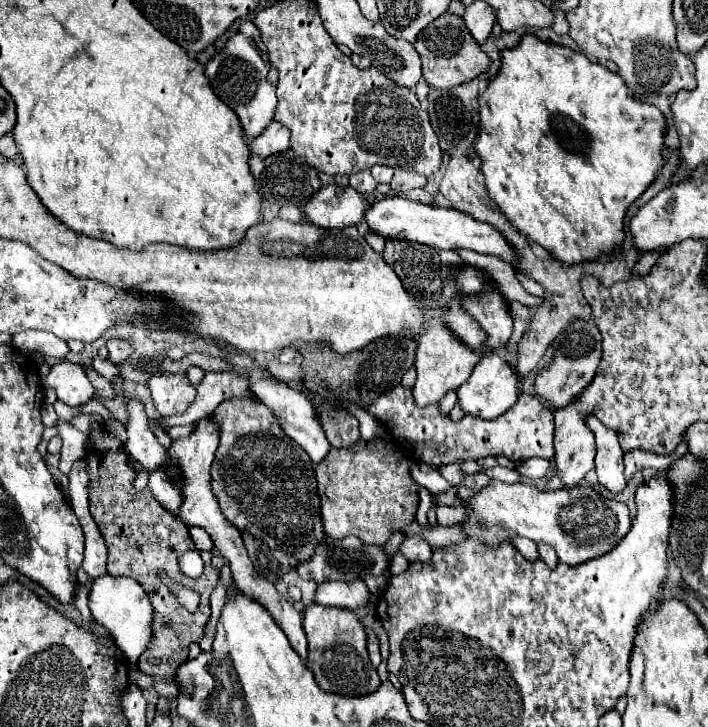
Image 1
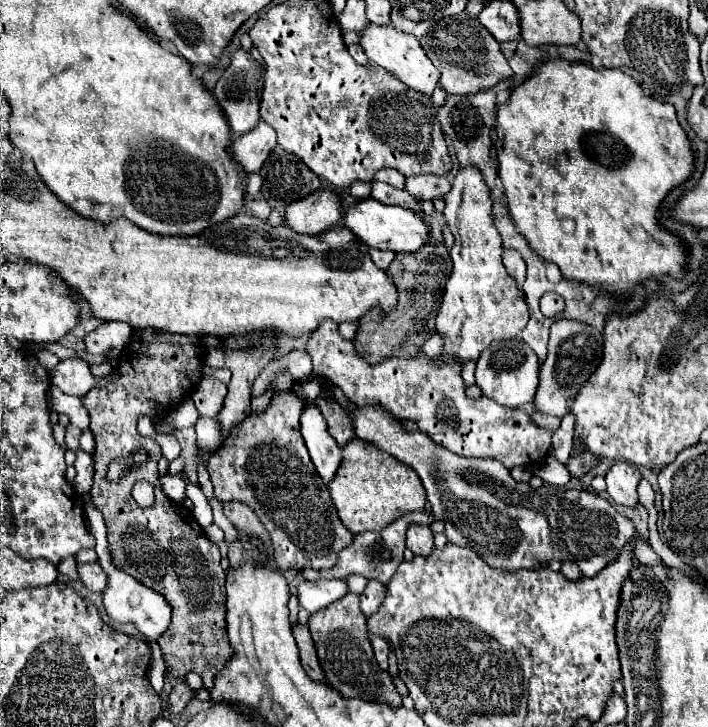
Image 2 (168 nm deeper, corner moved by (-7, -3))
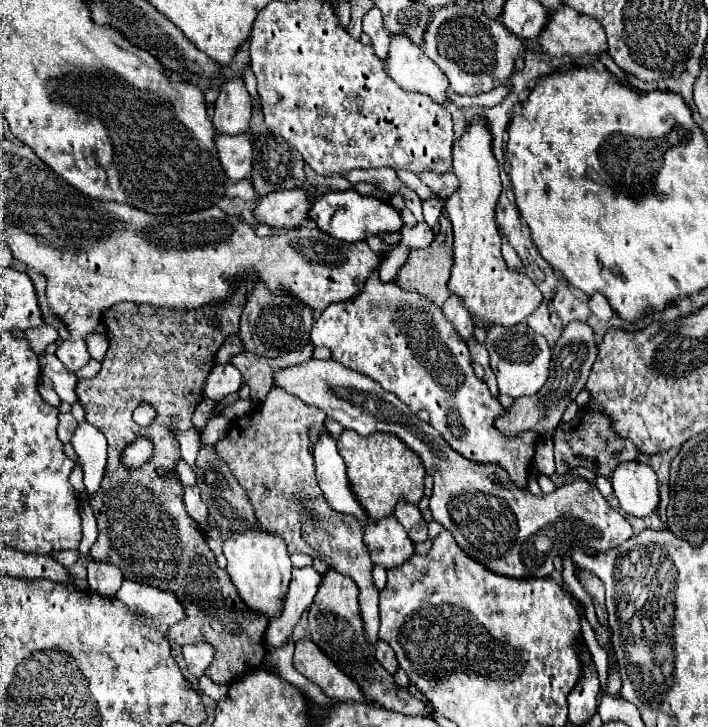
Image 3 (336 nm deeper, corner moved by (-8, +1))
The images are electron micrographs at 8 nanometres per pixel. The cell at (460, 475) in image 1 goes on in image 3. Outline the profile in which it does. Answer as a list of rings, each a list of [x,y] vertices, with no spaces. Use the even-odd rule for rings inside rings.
[[[308,360],[298,366],[290,366],[286,370],[280,370],[274,374],[276,386],[282,386],[284,390],[292,392],[298,396],[302,402],[310,406],[318,406],[320,410],[326,412],[328,418],[334,418],[340,422],[344,428],[358,432],[360,436],[370,436],[372,432],[386,432],[398,436],[412,452],[420,456],[424,462],[426,474],[432,476],[434,480],[434,490],[430,498],[430,512],[438,524],[442,524],[458,542],[458,546],[470,554],[474,560],[484,564],[488,570],[502,574],[502,576],[512,576],[512,578],[542,578],[550,576],[550,566],[552,560],[560,554],[560,550],[566,546],[582,544],[586,548],[592,548],[596,554],[602,554],[610,548],[616,548],[630,540],[634,536],[634,528],[630,522],[616,512],[604,496],[598,492],[596,486],[592,486],[588,480],[578,478],[574,482],[568,482],[564,486],[558,486],[552,494],[544,496],[534,496],[526,488],[518,488],[508,472],[500,464],[478,464],[470,462],[468,458],[462,458],[456,450],[444,442],[444,438],[428,424],[418,420],[414,414],[410,414],[408,406],[404,406],[394,394],[384,392],[378,382],[372,382],[370,378],[364,378],[360,374],[354,374],[346,366],[340,366],[336,360]]]

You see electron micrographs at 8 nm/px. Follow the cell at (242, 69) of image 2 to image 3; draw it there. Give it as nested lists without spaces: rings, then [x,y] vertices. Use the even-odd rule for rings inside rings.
[[[234,78],[222,84],[216,110],[214,110],[214,128],[218,134],[240,134],[248,130],[250,122],[250,94],[242,78]]]

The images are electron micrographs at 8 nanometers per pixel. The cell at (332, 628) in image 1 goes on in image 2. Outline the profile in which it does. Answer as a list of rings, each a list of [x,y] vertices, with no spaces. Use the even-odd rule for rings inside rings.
[[[345,594],[339,598],[339,602],[333,602],[331,606],[311,614],[309,618],[309,632],[315,642],[315,650],[319,656],[319,664],[327,676],[327,682],[341,692],[345,698],[361,698],[367,702],[379,702],[387,704],[391,708],[403,706],[401,696],[389,676],[389,672],[381,670],[367,634],[367,618],[359,608],[359,596],[357,594]]]

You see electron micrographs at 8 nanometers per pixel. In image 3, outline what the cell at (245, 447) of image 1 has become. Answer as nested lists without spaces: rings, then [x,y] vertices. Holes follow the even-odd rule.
[[[274,386],[266,400],[256,408],[256,412],[238,418],[230,424],[230,430],[226,434],[224,440],[220,440],[214,446],[214,452],[218,454],[218,458],[222,458],[232,474],[236,476],[236,480],[240,482],[240,486],[248,492],[248,498],[256,510],[256,516],[262,524],[262,528],[266,532],[278,534],[286,546],[290,554],[308,554],[314,560],[324,560],[326,564],[330,564],[336,572],[352,578],[360,590],[360,612],[362,612],[362,620],[364,620],[364,632],[368,636],[368,640],[372,644],[376,644],[378,640],[378,590],[372,586],[372,568],[374,564],[370,562],[368,550],[362,544],[362,526],[360,522],[356,522],[354,516],[346,516],[336,512],[334,508],[328,506],[322,490],[318,488],[316,482],[316,474],[314,474],[314,458],[312,458],[312,446],[314,440],[322,434],[324,428],[324,420],[326,414],[316,408],[316,406],[308,406],[304,402],[300,402],[300,398],[296,398],[294,394],[286,392],[280,386]]]

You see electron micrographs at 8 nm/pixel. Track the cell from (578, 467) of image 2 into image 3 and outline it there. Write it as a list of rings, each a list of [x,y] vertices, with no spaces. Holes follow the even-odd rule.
[[[580,408],[578,416],[564,424],[560,422],[560,426],[554,432],[554,458],[556,458],[556,472],[560,476],[568,474],[570,468],[582,466],[588,470],[594,470],[596,474],[602,474],[606,478],[612,476],[612,470],[628,460],[636,460],[638,458],[638,450],[632,446],[632,442],[624,442],[622,438],[618,438],[614,434],[614,430],[608,426],[608,418],[604,418],[602,412],[592,412],[588,408]]]

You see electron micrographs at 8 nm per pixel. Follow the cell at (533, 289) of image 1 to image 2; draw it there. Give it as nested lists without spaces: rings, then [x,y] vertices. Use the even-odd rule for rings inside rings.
[[[505,250],[503,252],[503,264],[505,264],[509,276],[513,276],[517,280],[517,284],[521,286],[525,282],[525,262],[523,262],[521,254],[515,250]]]

